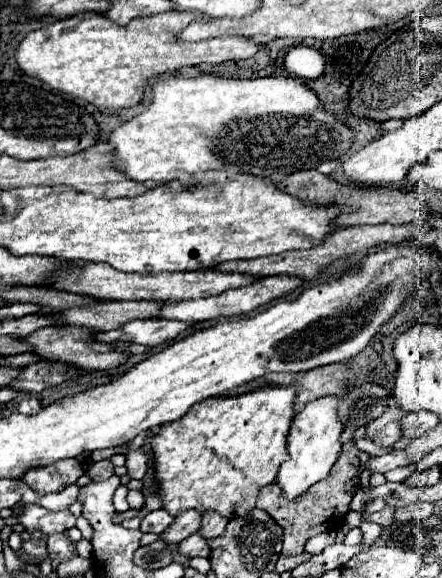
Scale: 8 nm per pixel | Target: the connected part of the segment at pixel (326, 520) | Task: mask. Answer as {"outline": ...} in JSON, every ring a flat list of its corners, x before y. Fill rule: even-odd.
{"outline":[[348,441,348,443,342,447,342,453,340,453,338,461,334,463,330,475,328,475,324,481,320,481,320,483,316,483,314,487,310,487,310,491,308,491,306,495,302,495,300,499,296,499,296,501,288,501,276,483,270,483,270,485,266,485,264,489,260,489,256,507,258,507,258,509,264,509,264,511,266,511,272,519,276,519,276,523,284,529,284,539,282,539,282,541,284,541,284,545,282,545,282,555,284,555,284,557,300,555,300,553,304,551,304,543,306,543,310,537,318,535,320,531,332,529,332,527,334,527,334,525,332,525,334,521,338,521,338,519,342,519,342,517,348,515,352,495,344,491,344,485,346,485,348,479,352,479,352,477,358,473,358,469,352,467,352,459,356,459,358,453,360,453,358,447,356,447,352,441]]}

